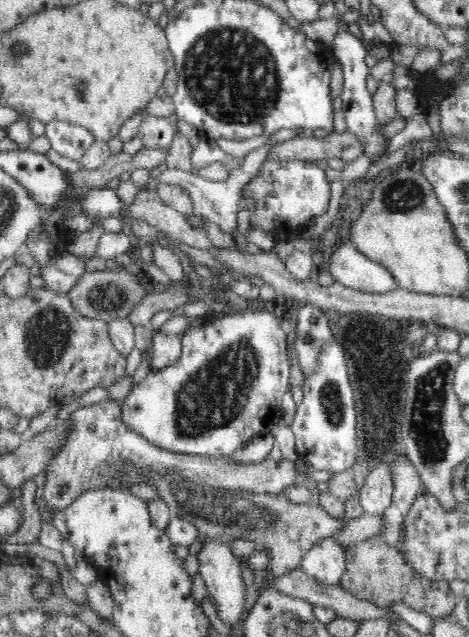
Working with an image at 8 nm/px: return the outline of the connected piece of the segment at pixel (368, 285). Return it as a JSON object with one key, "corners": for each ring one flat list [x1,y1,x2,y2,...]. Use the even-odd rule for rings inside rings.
{"corners":[[351,243,336,246,326,268,335,282,364,292,384,293,398,288,393,275,384,266,369,260]]}

